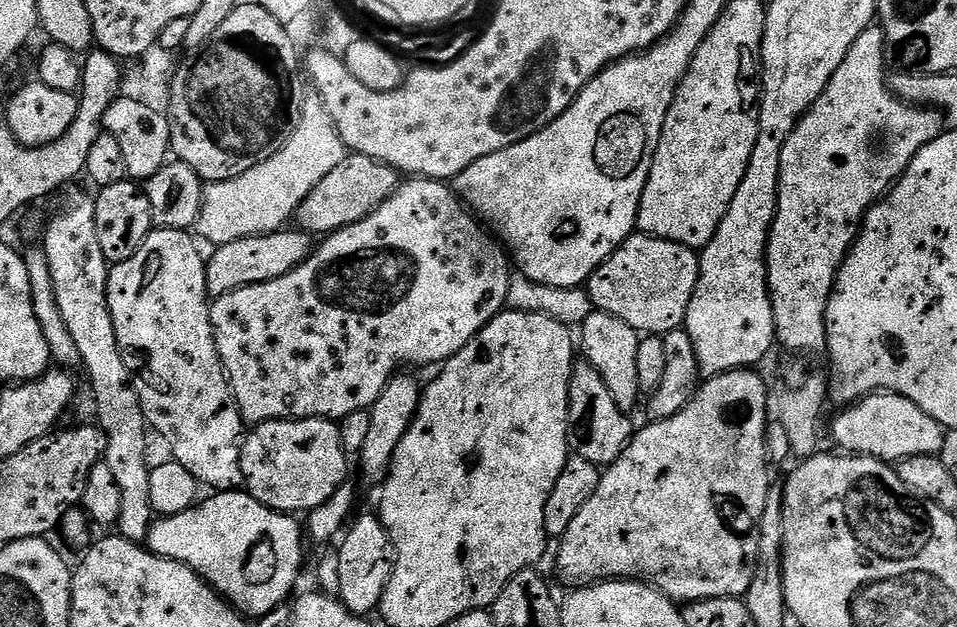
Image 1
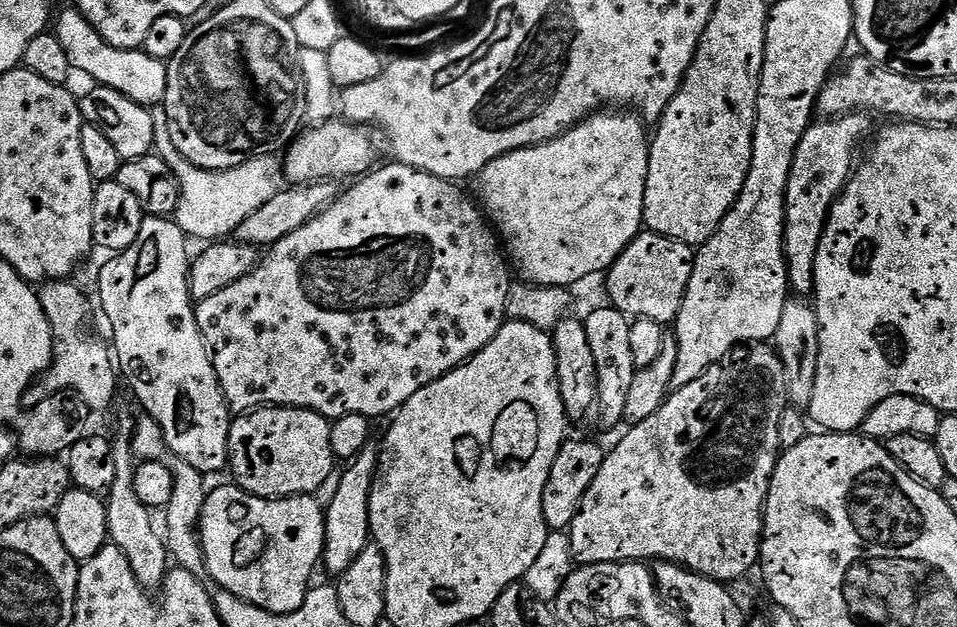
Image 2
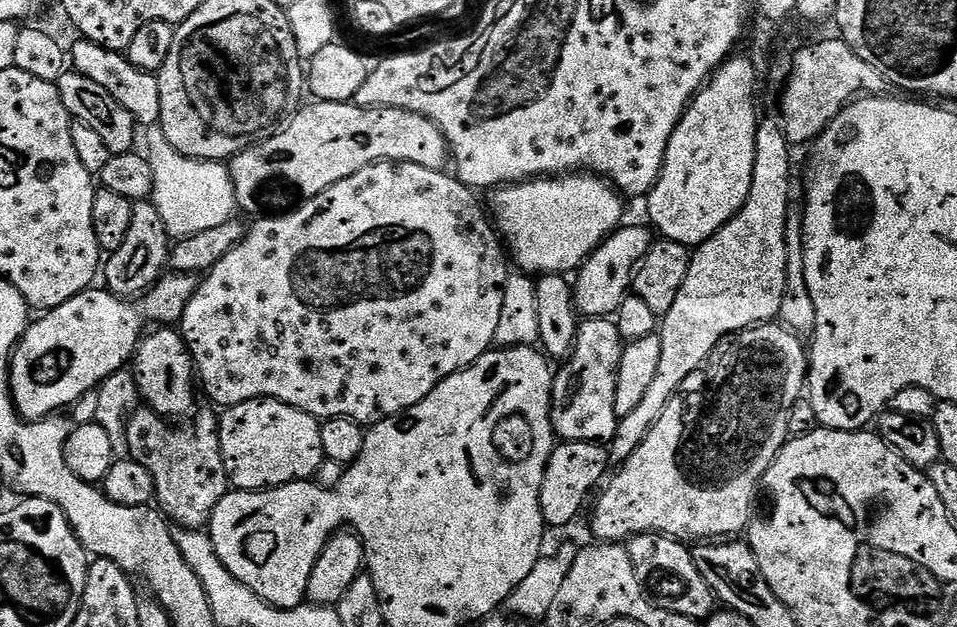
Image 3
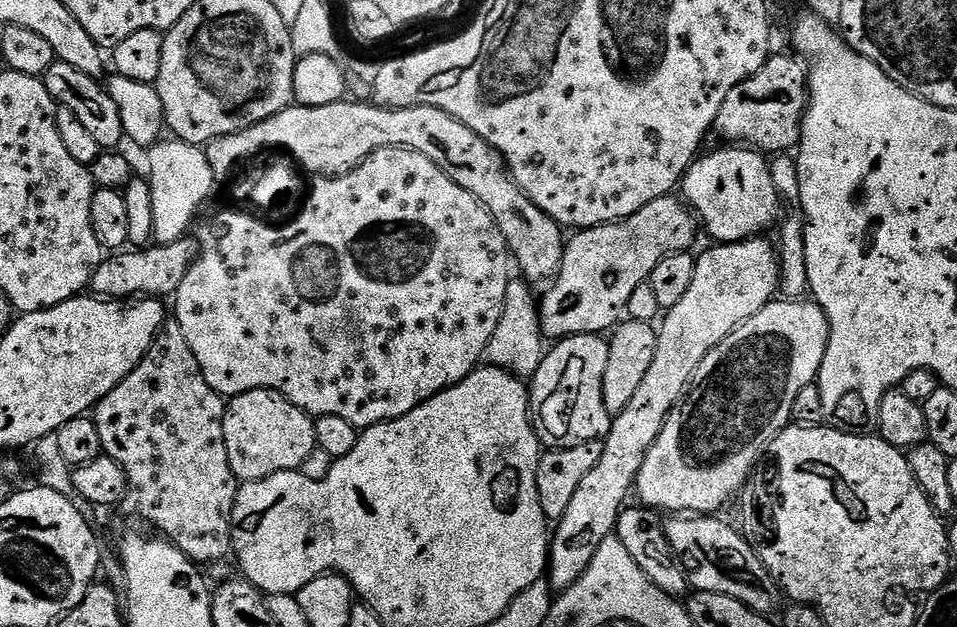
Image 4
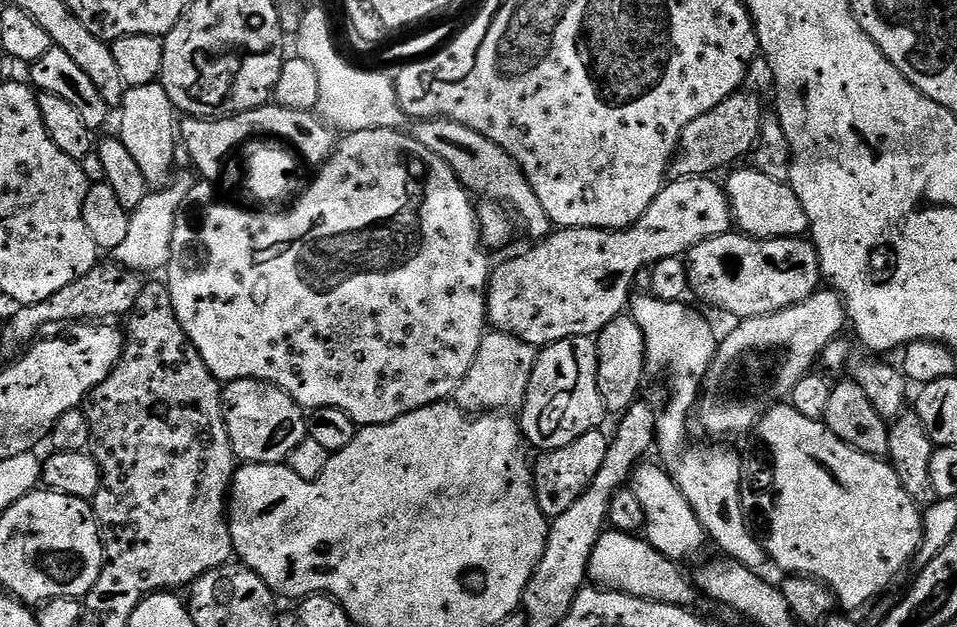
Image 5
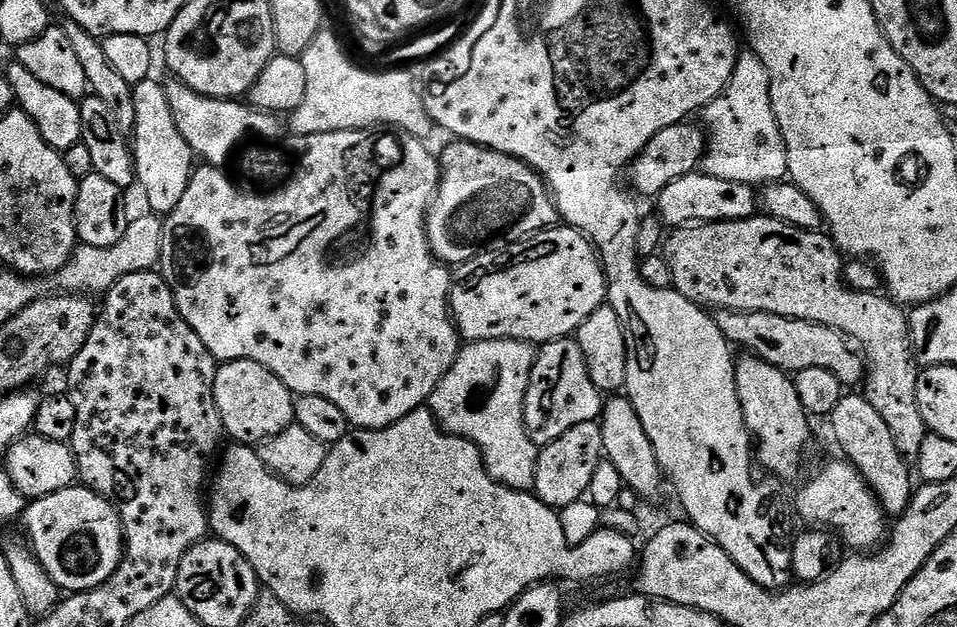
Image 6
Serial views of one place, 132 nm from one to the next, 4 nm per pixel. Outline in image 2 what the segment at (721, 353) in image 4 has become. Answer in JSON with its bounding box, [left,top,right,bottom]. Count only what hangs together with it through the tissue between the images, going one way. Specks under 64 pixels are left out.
[570,346,790,582]

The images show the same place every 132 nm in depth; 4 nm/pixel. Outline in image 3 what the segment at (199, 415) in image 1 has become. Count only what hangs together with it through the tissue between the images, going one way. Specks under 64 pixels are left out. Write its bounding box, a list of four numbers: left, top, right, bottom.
[102,202,194,418]

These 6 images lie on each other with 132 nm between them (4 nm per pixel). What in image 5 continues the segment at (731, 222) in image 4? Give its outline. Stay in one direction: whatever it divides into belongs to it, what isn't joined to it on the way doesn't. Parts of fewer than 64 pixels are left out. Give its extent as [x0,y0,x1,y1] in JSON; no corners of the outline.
[726,166,809,240]

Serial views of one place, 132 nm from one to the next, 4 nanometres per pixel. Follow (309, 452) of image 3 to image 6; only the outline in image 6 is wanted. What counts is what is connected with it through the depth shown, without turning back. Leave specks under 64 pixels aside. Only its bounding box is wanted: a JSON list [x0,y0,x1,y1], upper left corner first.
[214,360,296,446]

